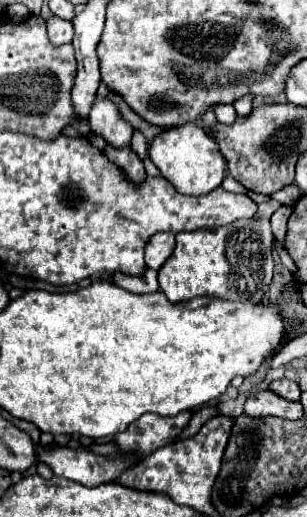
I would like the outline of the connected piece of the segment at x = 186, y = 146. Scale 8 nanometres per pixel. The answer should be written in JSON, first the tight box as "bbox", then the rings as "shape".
{"bbox":[148,123,226,195],"shape":[[[186,123],[156,135],[148,147],[148,157],[160,169],[162,177],[168,179],[182,195],[206,195],[226,177],[224,155],[220,153],[214,139],[210,139],[196,123]]]}

